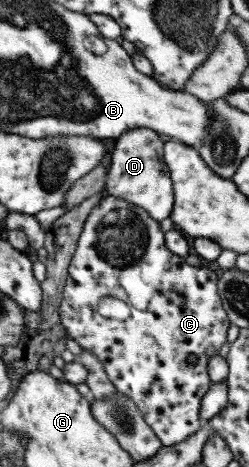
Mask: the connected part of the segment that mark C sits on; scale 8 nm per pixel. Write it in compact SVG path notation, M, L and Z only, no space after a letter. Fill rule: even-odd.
M104 196L89 212L80 234L77 249L68 266L68 278L59 307L67 337L97 355L109 381L133 399L162 446L185 442L201 430L201 400L213 384L207 372L209 358L217 355L227 340L230 320L218 295L219 273L204 266L189 265L184 257L172 254L165 247L160 223L153 220L141 206L123 198ZM107 296L123 300L131 310L129 317L118 320L101 316L99 302ZM189 354L197 356L195 363L187 361Z

